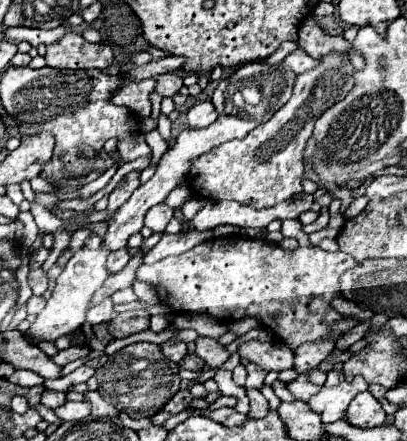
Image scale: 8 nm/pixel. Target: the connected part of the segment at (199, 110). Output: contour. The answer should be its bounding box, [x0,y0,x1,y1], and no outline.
[187,100,217,128]

